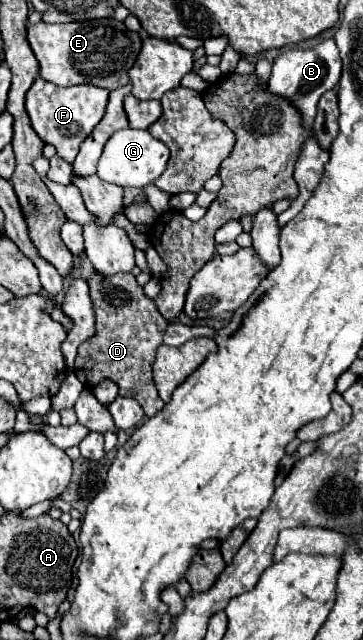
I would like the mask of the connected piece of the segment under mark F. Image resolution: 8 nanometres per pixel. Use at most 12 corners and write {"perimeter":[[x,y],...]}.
{"perimeter":[[42,77],[26,111],[44,143],[72,163],[104,117],[108,91]]}

